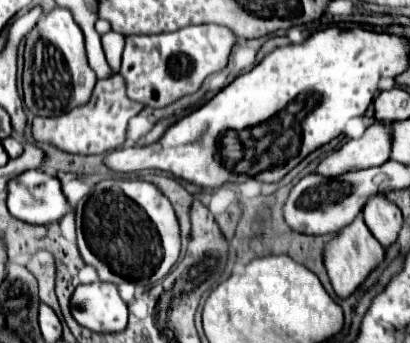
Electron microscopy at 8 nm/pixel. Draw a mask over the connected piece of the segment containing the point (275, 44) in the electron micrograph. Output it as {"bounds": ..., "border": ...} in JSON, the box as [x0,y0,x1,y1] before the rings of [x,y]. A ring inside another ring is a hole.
{"bounds":[258,36,290,58],"border":[[[274,36],[274,38],[270,38],[264,46],[262,46],[262,50],[260,50],[260,54],[258,54],[258,58],[264,58],[268,52],[272,52],[274,48],[280,48],[280,46],[286,46],[286,44],[290,44],[290,40],[284,36],[284,38],[278,38],[278,36]]]}

